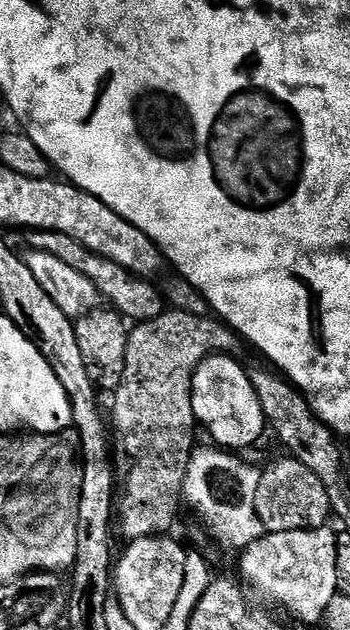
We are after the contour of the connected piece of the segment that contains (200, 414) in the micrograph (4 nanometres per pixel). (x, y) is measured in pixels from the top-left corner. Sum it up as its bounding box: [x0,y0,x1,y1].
[188,355,267,449]

